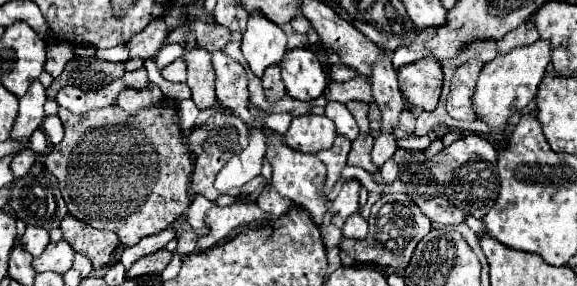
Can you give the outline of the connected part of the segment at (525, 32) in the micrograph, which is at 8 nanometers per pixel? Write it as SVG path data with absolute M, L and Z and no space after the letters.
M527 20L527 22L523 22L517 30L509 32L507 36L503 36L503 38L497 42L497 48L499 48L499 54L507 54L509 50L513 50L513 48L517 48L517 46L533 44L537 38L539 38L537 28L533 26L531 20Z

